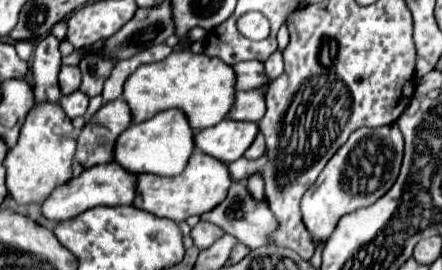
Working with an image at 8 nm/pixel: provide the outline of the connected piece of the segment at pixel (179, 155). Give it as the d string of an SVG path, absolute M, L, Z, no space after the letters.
M166 109L154 117L132 123L122 131L114 143L114 161L130 173L154 173L154 175L180 175L186 167L186 159L194 151L194 131L186 123L186 115L178 109Z

